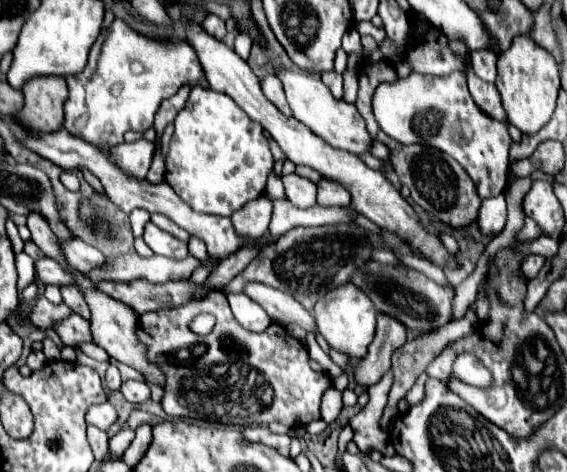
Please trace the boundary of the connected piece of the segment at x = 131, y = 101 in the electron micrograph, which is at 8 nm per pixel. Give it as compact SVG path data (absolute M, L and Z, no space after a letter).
M115 20L101 38L97 62L89 62L81 74L67 78L69 98L63 124L69 134L81 136L81 140L97 148L121 144L127 130L149 130L161 100L173 96L179 86L205 86L197 54L183 40L155 42L131 30L123 20Z

